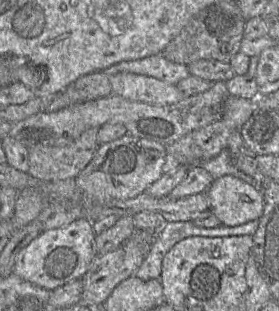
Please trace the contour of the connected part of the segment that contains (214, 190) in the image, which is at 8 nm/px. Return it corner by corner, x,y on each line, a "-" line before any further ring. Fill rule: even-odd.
235,176
214,179
205,193
209,210
220,220
221,226
238,226
259,220
263,214
262,192

